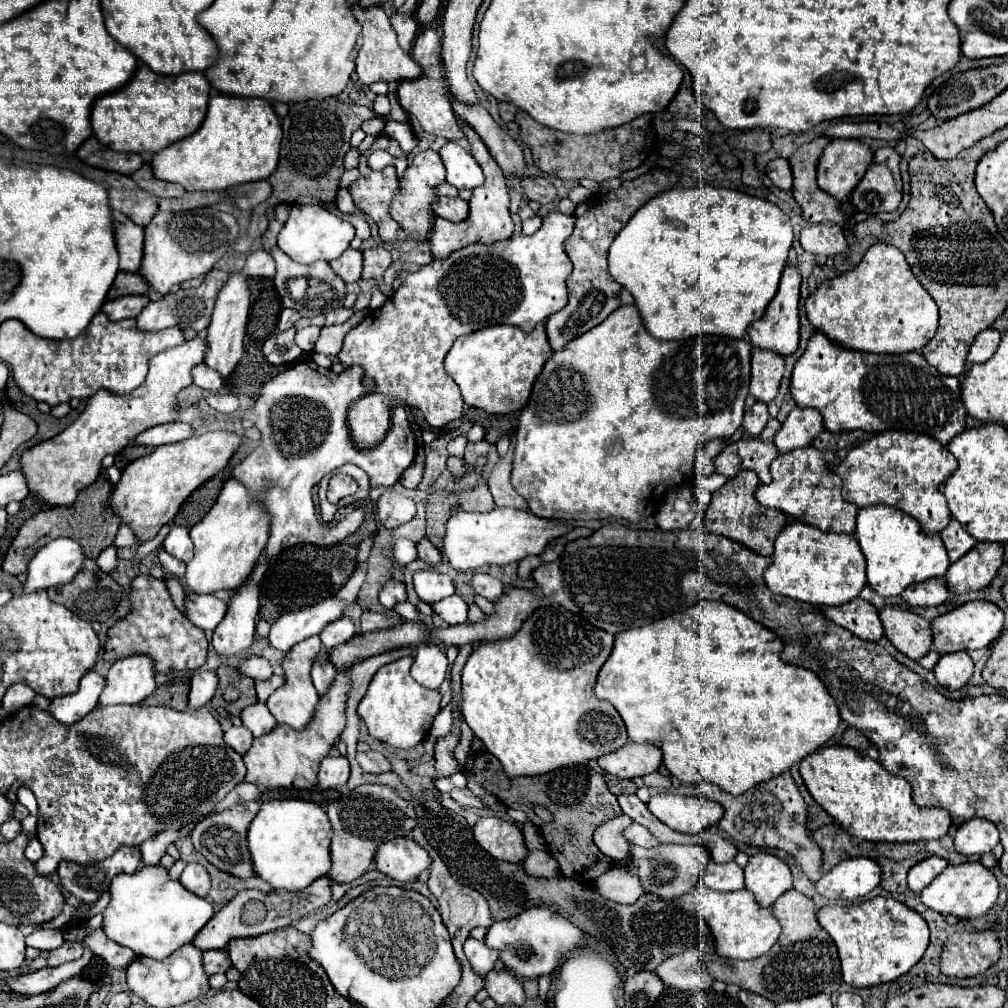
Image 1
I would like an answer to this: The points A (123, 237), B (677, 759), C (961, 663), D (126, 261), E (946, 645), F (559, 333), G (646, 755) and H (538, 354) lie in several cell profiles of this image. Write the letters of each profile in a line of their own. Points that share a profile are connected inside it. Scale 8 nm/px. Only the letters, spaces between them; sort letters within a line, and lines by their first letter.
A D
B
C
E
F
G
H

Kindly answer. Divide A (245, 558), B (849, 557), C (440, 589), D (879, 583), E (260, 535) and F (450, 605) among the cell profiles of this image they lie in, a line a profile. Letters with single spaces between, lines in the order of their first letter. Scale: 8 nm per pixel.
A E
B
C
D
F

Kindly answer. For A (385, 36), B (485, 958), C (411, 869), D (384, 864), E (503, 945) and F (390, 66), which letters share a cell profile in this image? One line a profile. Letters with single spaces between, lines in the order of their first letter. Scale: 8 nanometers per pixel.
A F
B
C D
E

